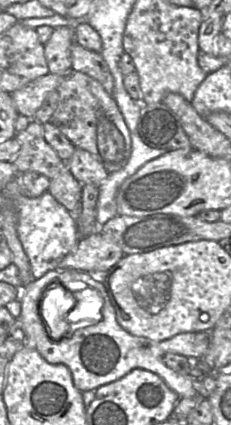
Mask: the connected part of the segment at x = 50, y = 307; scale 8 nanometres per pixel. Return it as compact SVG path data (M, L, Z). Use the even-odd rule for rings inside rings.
M55 269L47 272L42 278L34 279L28 286L20 289L21 314L18 325L25 334L25 345L36 349L51 364L64 364L72 374L74 386L81 392L96 390L102 385L116 381L133 369L144 369L158 375L179 398L193 398L197 392L193 387L190 375L179 374L165 365L163 356L176 353L187 358L203 358L211 342L211 331L186 332L177 334L170 339L154 342L145 337L134 336L125 331L117 322L115 309L109 299L106 288L100 277L92 273L73 269ZM87 305L99 307L99 316L85 316Z

